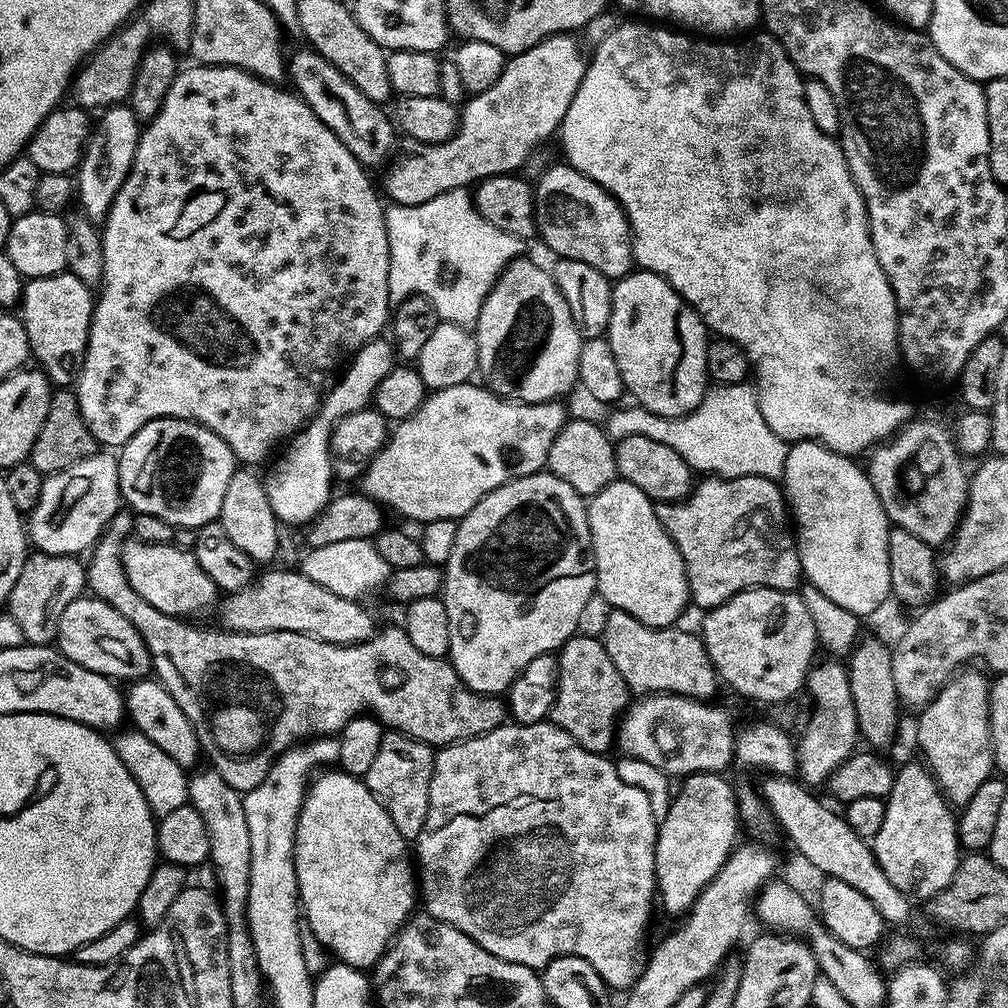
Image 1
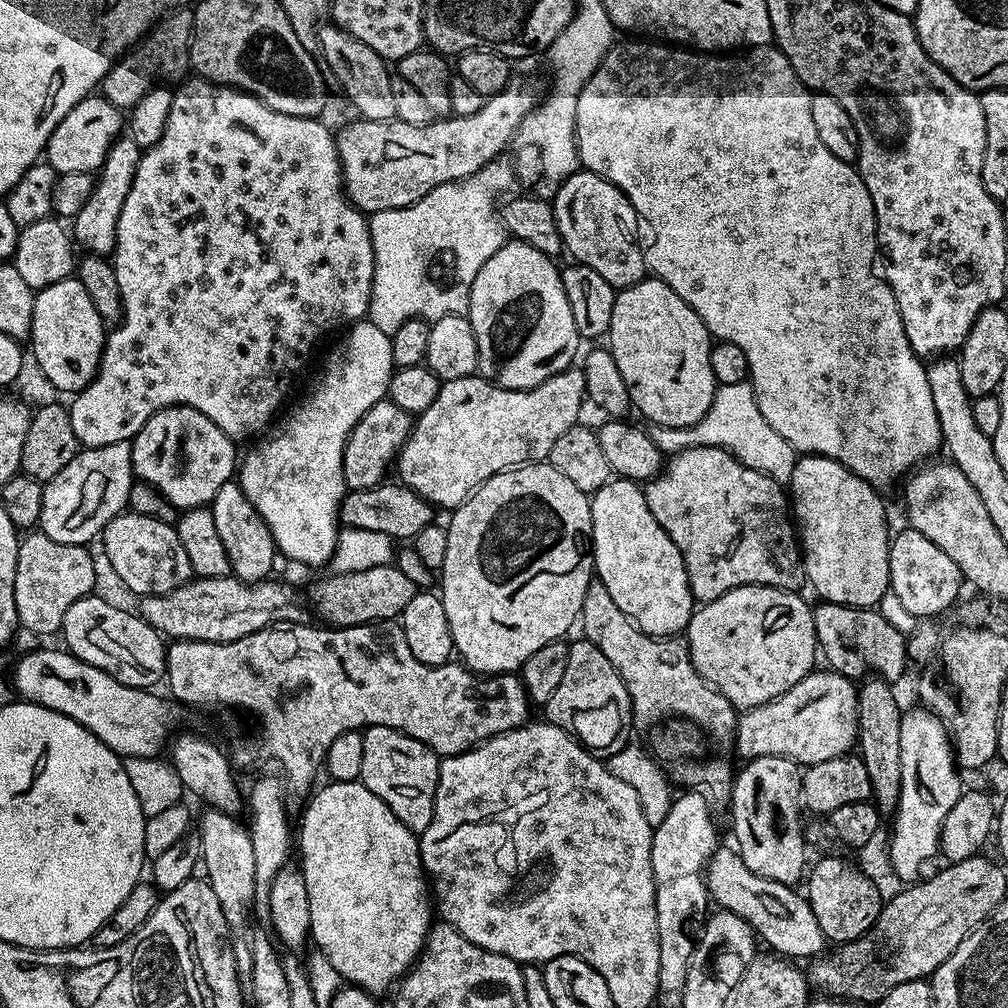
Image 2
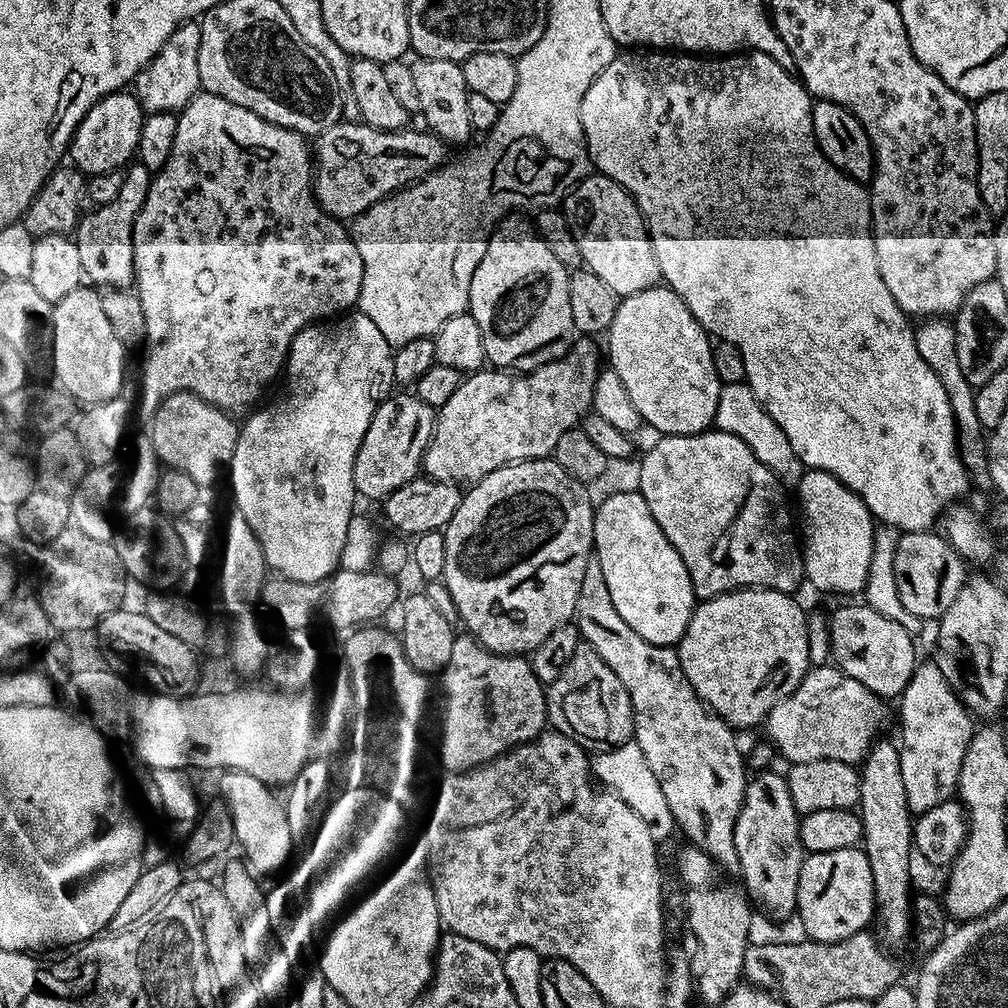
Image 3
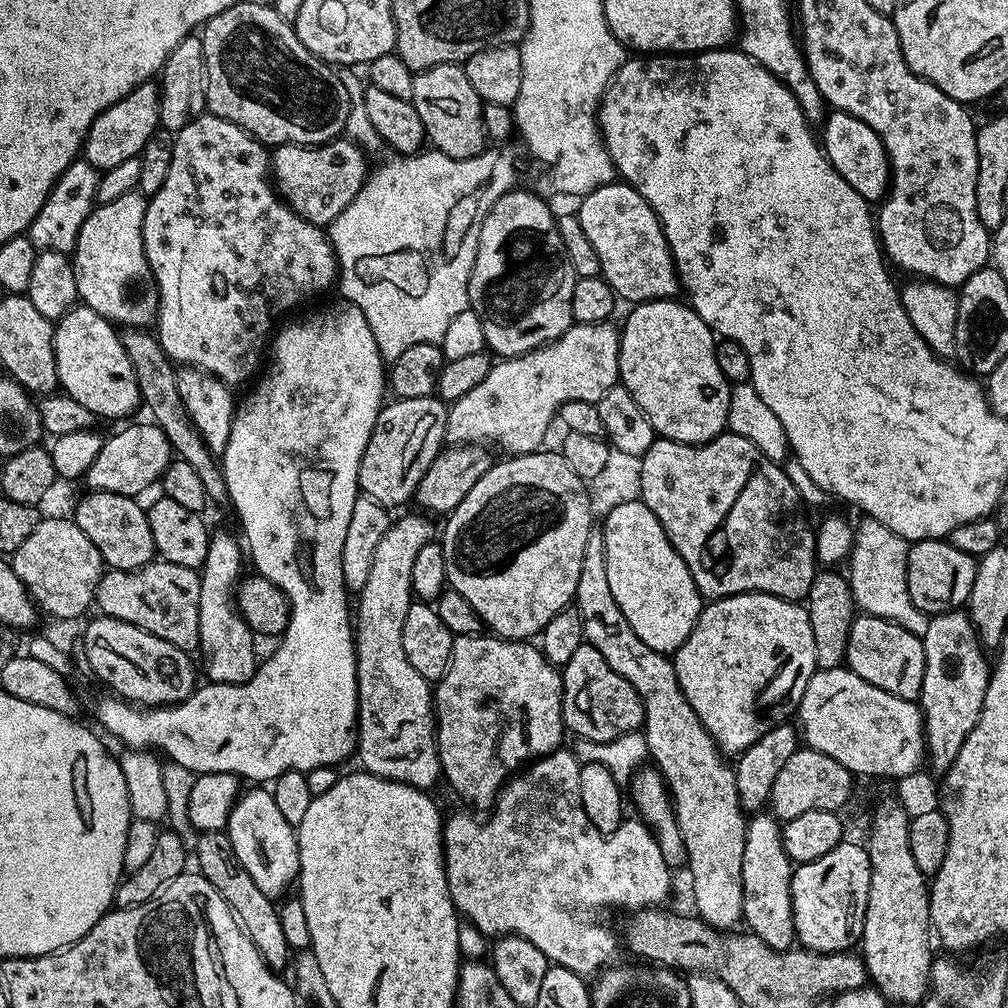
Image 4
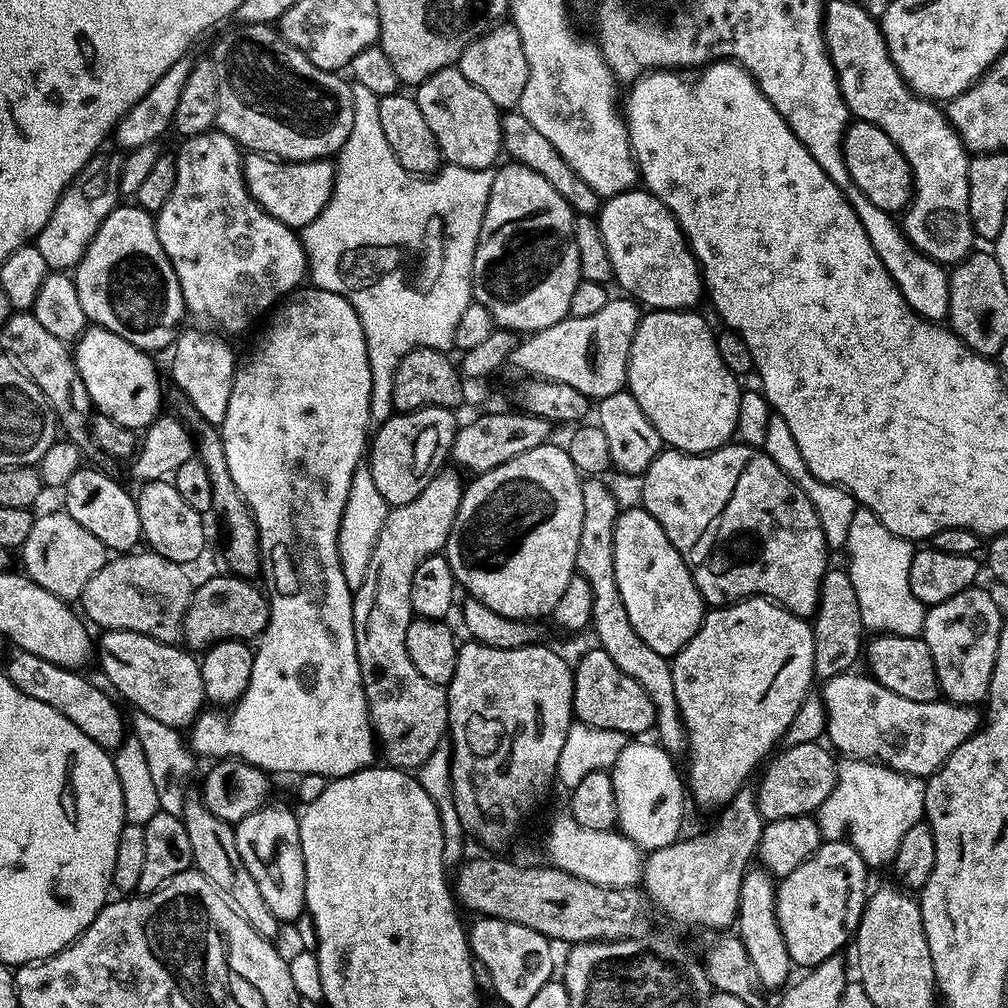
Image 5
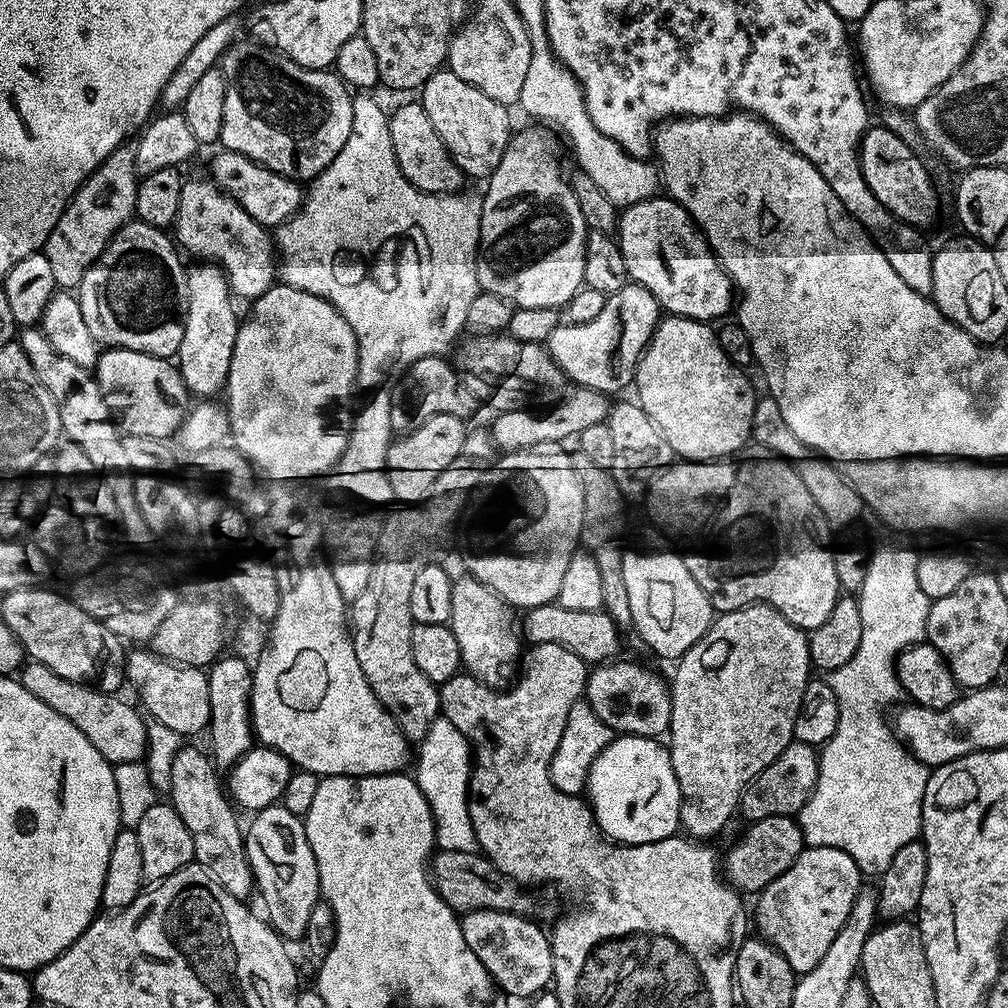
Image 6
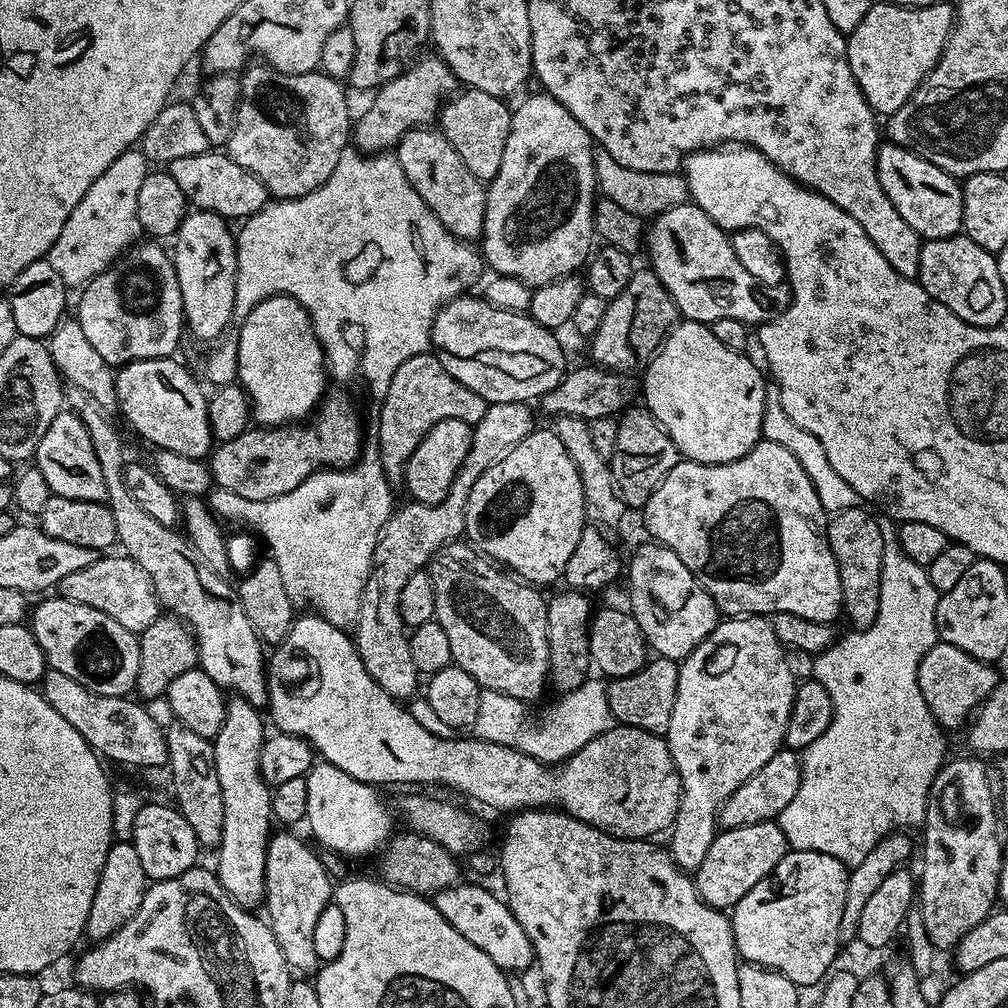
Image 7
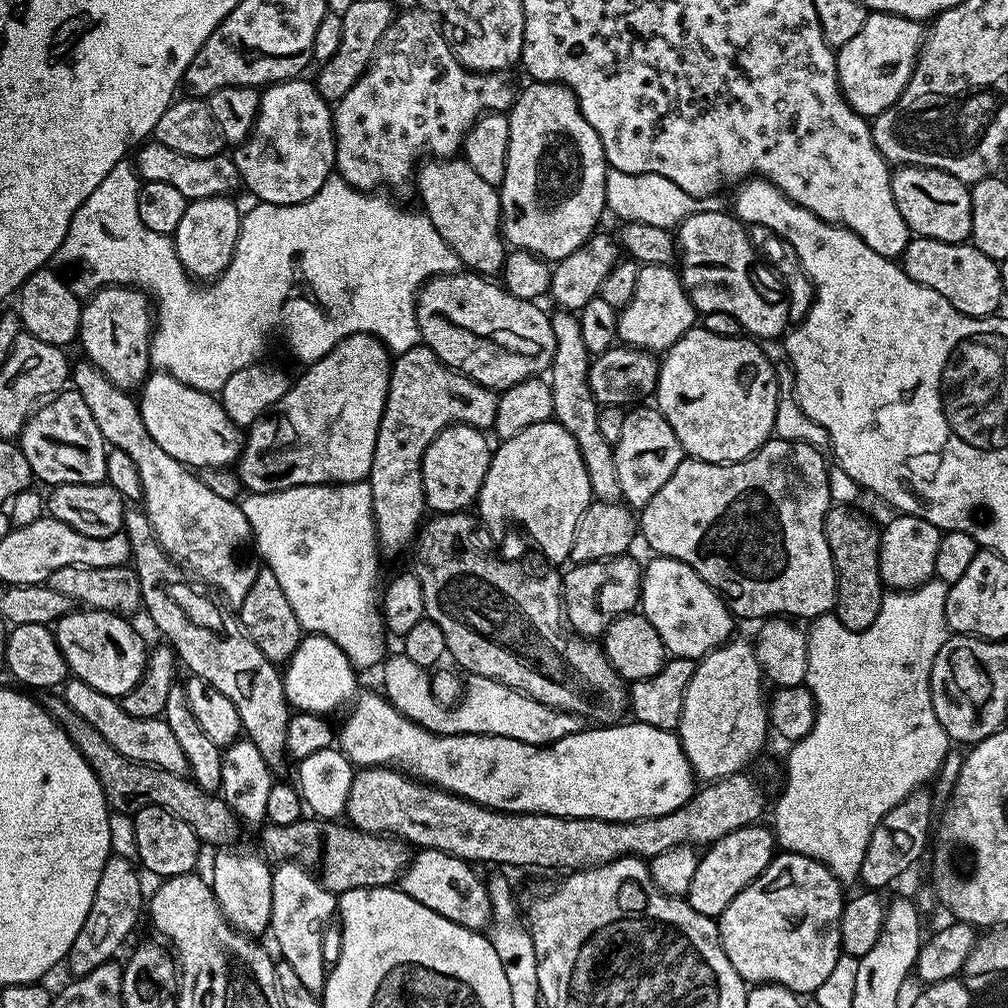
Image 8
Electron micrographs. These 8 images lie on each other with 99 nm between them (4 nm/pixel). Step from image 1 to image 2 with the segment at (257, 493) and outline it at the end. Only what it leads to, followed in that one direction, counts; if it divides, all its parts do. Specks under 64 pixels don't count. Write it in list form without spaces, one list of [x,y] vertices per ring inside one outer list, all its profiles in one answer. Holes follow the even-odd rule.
[[[229,482],[214,494],[211,505],[214,514],[214,526],[218,526],[218,538],[222,538],[222,546],[226,546],[226,558],[232,567],[231,575],[245,582],[267,580],[273,575],[272,567],[278,561],[276,543],[258,510],[246,498],[239,483]]]

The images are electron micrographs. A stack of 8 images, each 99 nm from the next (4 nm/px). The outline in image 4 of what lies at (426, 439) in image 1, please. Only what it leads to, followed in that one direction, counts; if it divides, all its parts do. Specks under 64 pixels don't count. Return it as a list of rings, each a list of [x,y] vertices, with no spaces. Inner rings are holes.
[[[605,322],[602,324],[578,324],[573,323],[571,328],[567,328],[562,335],[560,335],[557,340],[553,340],[551,344],[543,344],[541,348],[535,348],[533,352],[527,352],[526,354],[522,354],[521,356],[509,356],[507,358],[501,359],[499,362],[493,363],[492,369],[490,370],[490,374],[486,374],[486,378],[482,382],[478,382],[478,386],[474,386],[474,390],[470,390],[470,394],[462,394],[462,398],[458,398],[457,400],[451,401],[449,410],[448,410],[448,434],[447,439],[451,441],[453,445],[457,444],[482,444],[485,446],[493,446],[492,444],[497,444],[498,447],[504,451],[504,454],[523,454],[526,452],[534,452],[537,451],[541,447],[540,444],[544,440],[544,435],[548,432],[548,427],[551,426],[552,420],[554,424],[554,417],[559,413],[560,407],[563,406],[566,402],[574,402],[575,400],[581,400],[582,402],[586,402],[587,404],[595,404],[596,401],[602,398],[602,394],[606,394],[606,390],[610,390],[613,388],[615,384],[620,379],[620,333],[611,323]]]

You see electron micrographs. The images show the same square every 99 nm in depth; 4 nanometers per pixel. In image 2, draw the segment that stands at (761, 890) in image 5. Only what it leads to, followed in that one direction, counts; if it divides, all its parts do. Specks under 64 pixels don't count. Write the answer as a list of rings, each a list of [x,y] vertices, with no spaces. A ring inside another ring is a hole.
[[[756,756],[743,766],[745,768],[735,773],[730,785],[735,851],[740,853],[742,862],[746,862],[754,874],[789,886],[795,885],[795,880],[805,875],[809,863],[804,824],[800,821],[801,765],[781,756]]]

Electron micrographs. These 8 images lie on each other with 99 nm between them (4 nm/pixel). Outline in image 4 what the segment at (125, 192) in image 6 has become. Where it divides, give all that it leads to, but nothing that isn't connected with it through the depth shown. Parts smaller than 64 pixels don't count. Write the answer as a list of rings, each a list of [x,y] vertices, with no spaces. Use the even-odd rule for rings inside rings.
[[[83,158],[72,161],[72,165],[56,180],[56,185],[48,191],[42,210],[26,229],[26,235],[37,250],[71,253],[78,242],[82,222],[92,212],[96,204],[96,187],[100,181],[100,172]]]

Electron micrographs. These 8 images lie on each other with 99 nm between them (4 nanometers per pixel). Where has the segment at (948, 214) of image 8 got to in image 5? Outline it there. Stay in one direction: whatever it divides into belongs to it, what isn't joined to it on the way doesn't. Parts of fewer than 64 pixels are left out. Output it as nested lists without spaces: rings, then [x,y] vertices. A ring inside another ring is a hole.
[[[853,119],[844,131],[842,154],[854,186],[858,186],[858,190],[862,190],[862,194],[866,194],[874,206],[893,214],[903,213],[912,199],[912,171],[898,146],[894,146],[894,142],[890,142],[890,138],[886,138],[878,126]]]

